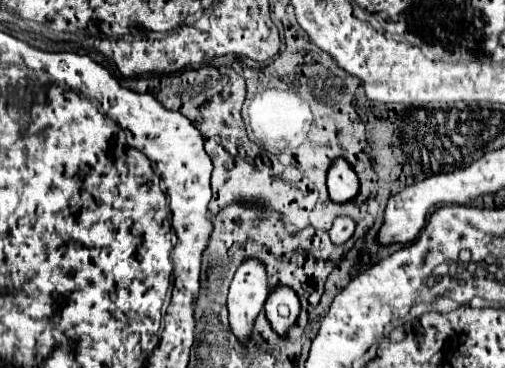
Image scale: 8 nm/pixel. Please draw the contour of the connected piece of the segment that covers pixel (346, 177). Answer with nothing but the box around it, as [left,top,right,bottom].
[327,160,359,204]

